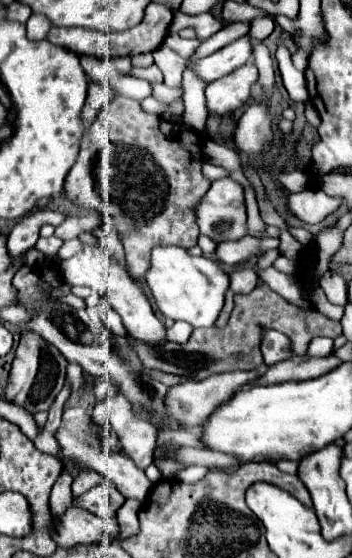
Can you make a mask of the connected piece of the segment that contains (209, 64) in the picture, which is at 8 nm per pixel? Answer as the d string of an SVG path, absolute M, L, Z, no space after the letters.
M240 37L206 59L199 60L194 65L194 72L206 82L211 82L238 69L250 59L252 59L252 41L248 37Z

